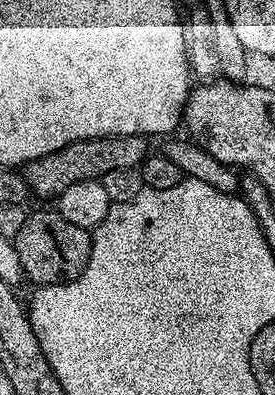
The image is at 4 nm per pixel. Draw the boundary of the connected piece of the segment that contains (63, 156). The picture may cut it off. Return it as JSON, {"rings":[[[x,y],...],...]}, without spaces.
{"rings":[[[123,135],[122,137],[92,137],[90,141],[76,141],[51,155],[43,155],[38,161],[24,166],[23,176],[28,192],[37,197],[60,197],[71,183],[95,181],[107,171],[116,169],[135,169],[147,156],[146,138],[141,135]]]}

